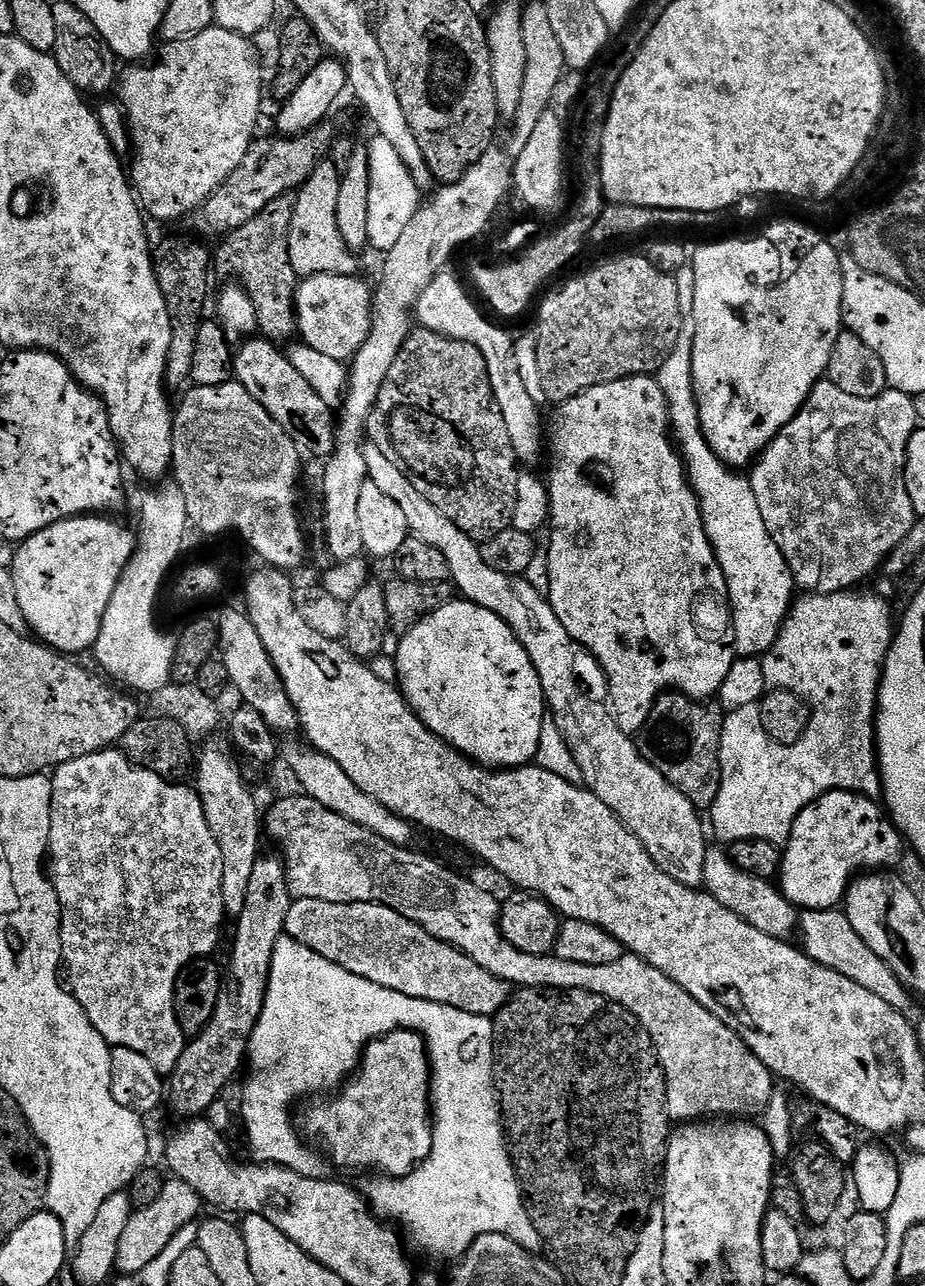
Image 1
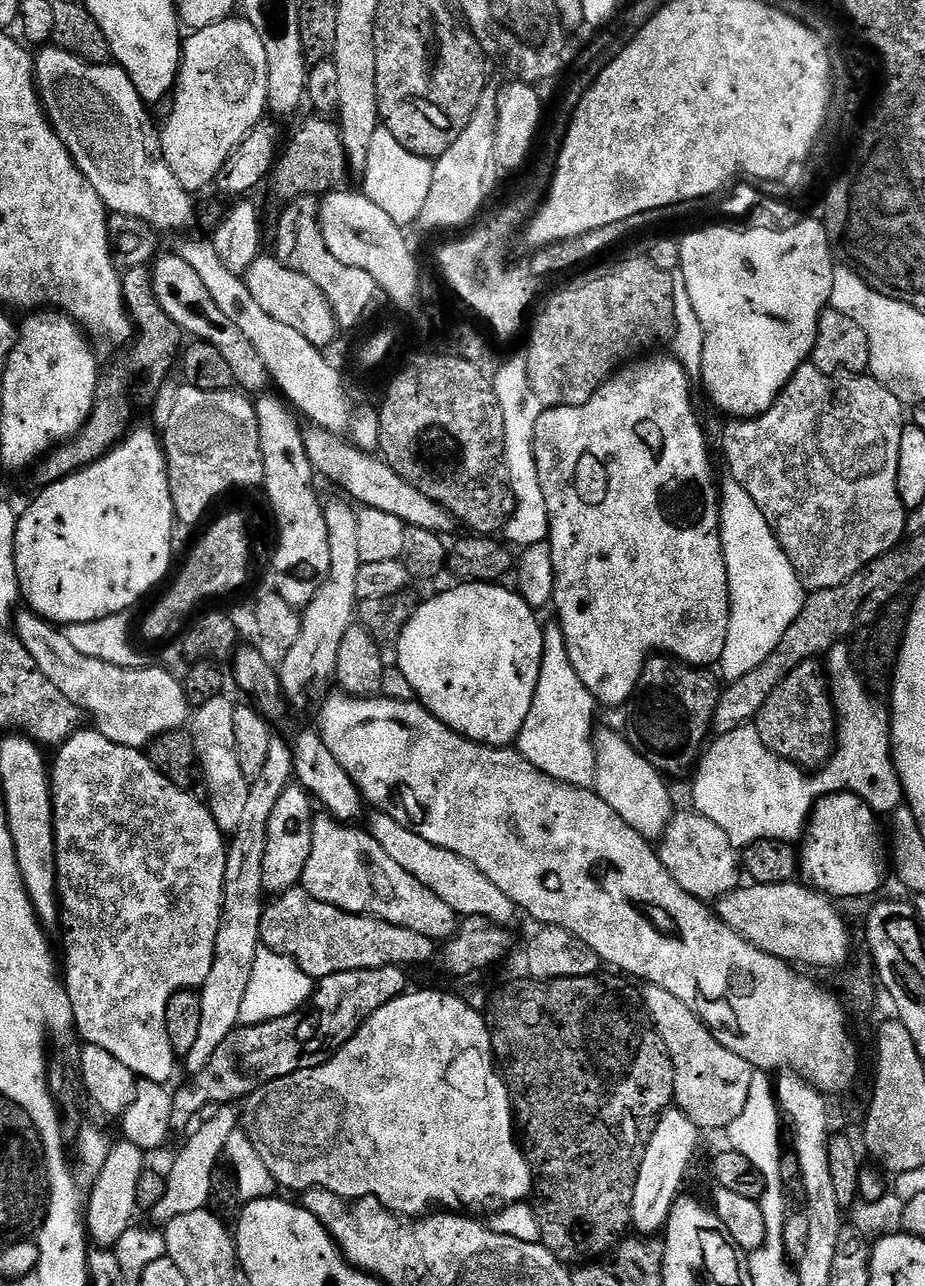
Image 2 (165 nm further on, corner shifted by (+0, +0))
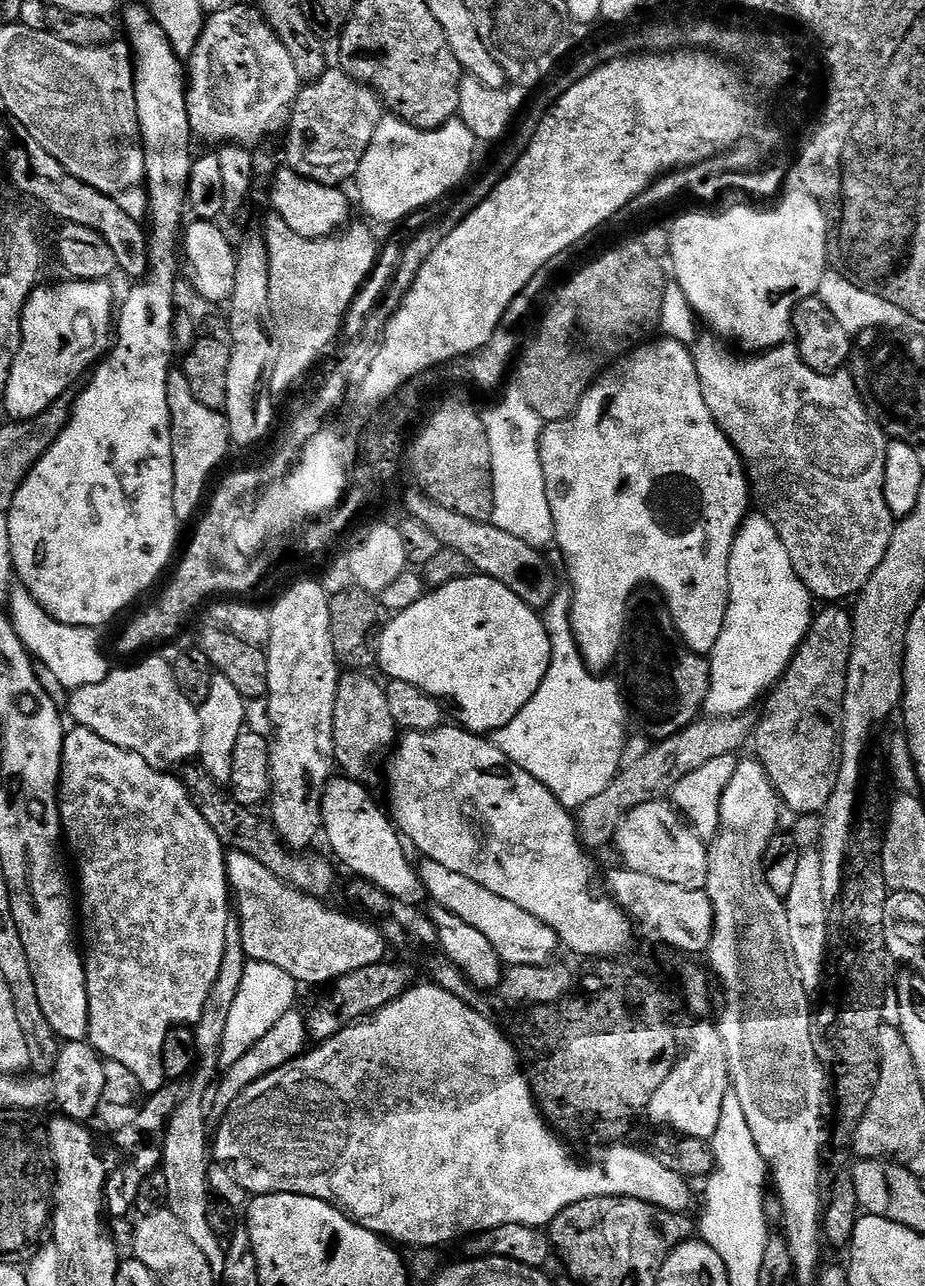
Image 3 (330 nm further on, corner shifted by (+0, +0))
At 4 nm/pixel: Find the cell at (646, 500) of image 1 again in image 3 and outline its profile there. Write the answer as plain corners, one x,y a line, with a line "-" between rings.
659,339
633,348
617,360
588,389
588,393
580,399
579,406
572,411
571,416
564,420
551,421
540,433
540,461
546,482
546,502
550,502
550,514
556,527
554,544
555,547
560,547
560,552
564,555
564,568
568,571
566,580
572,585
572,633
584,664
597,674
607,673
607,668
617,663
622,651
620,643
624,640
624,624
629,623
628,599
641,586
651,586
660,593
671,623
691,652
710,654
714,650
718,634
722,634
722,626
726,622
730,550
734,546
740,523
750,512
748,474
744,471
740,455
714,422
706,406
706,398
702,398
702,386
698,382
698,370
694,370
691,351
677,340

